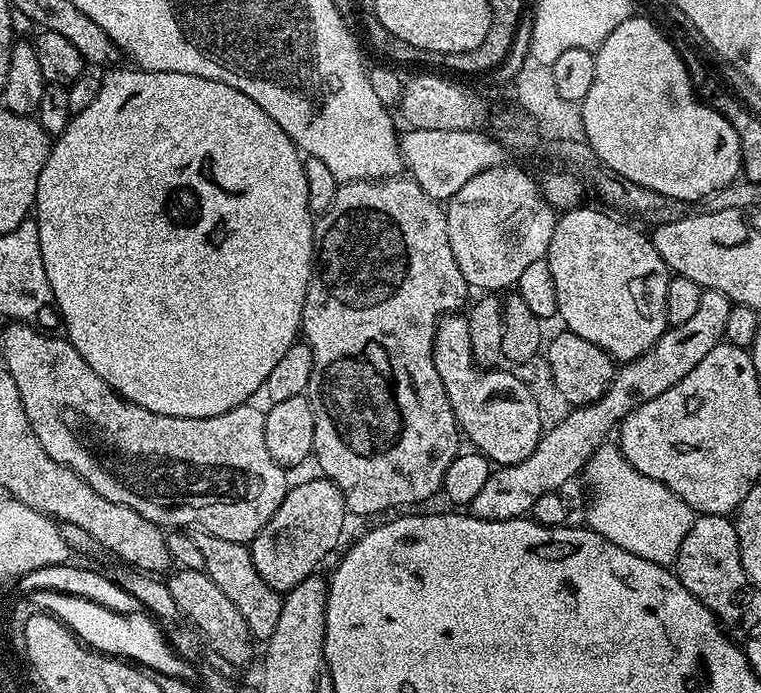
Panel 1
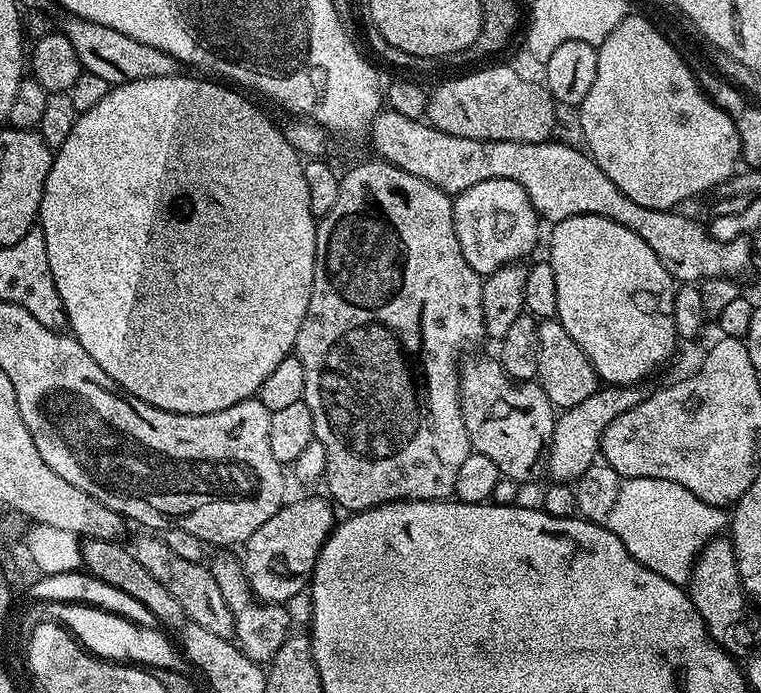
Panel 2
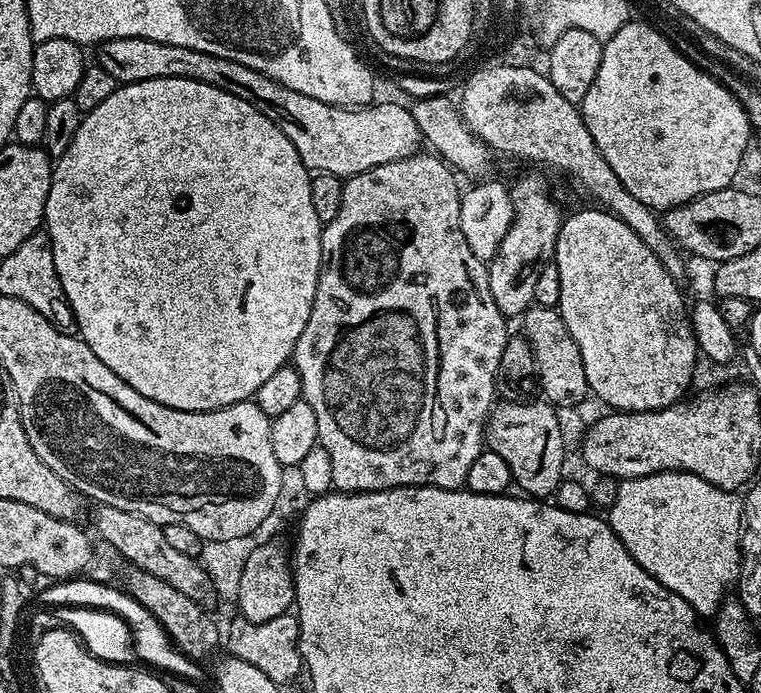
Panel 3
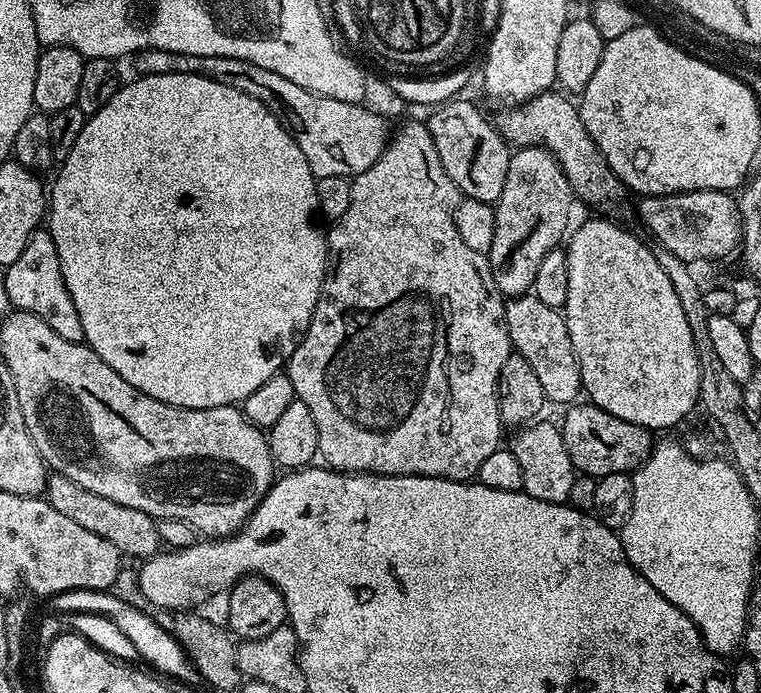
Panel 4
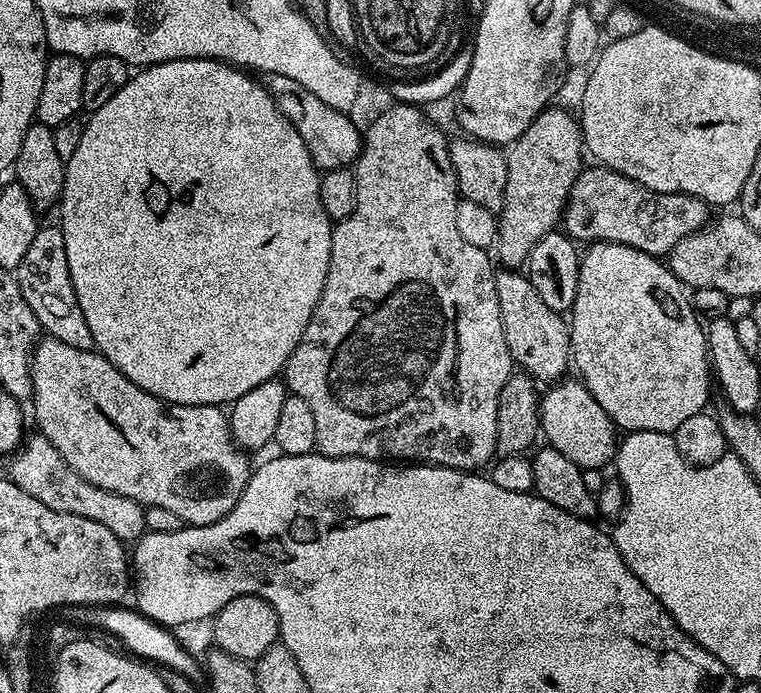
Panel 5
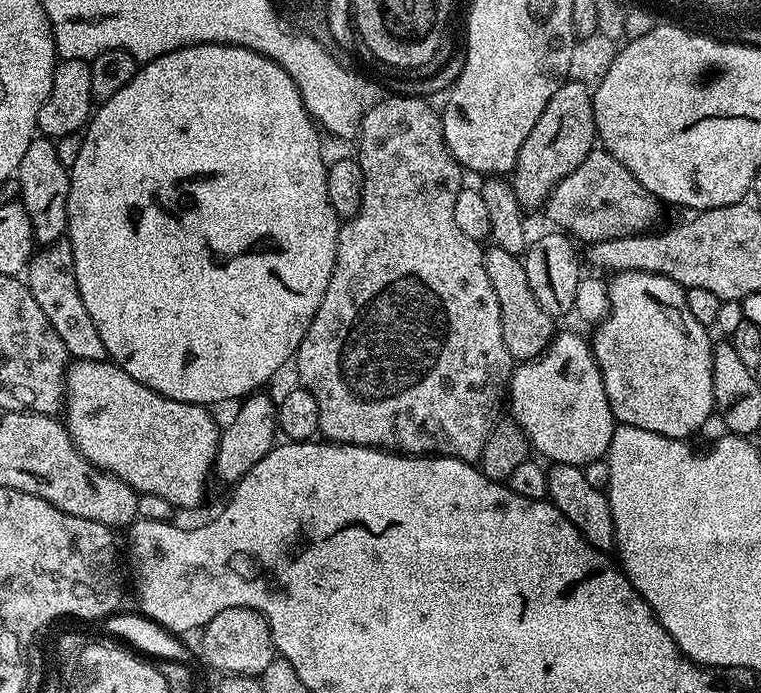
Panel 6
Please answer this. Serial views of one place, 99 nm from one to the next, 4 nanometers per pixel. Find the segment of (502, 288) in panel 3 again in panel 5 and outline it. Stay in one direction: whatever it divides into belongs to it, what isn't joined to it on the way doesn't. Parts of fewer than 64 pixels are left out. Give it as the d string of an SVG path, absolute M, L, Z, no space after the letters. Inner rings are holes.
M549 106L537 114L534 122L507 149L506 198L502 210L498 213L500 235L494 252L505 269L516 270L527 261L530 250L547 232L553 231L561 223L564 208L568 204L568 195L582 171L580 159L585 159L584 138L580 135L580 121L564 108Z

